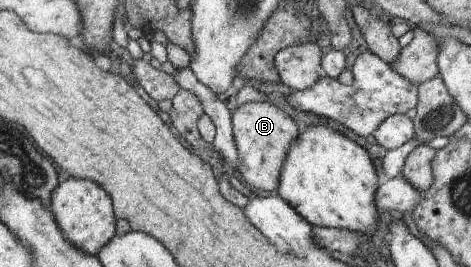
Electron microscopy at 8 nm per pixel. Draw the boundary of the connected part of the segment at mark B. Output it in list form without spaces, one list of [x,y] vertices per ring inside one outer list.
[[[250,101],[240,105],[232,115],[233,135],[239,156],[235,174],[257,190],[276,192],[280,184],[282,164],[288,156],[292,142],[298,138],[298,126],[280,107],[269,101]]]

